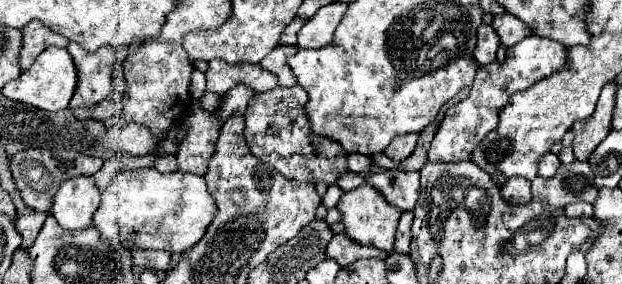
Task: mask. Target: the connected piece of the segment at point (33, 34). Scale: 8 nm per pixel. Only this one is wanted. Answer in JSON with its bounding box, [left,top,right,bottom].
[20,20,68,72]

